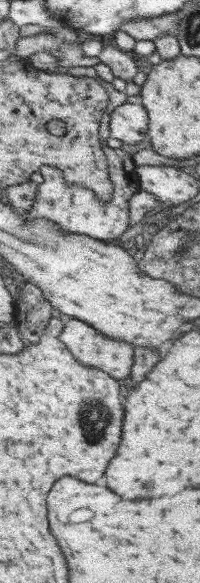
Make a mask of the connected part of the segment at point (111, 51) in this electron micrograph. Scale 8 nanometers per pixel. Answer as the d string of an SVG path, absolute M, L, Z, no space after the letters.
M111 40L105 42L99 58L111 69L114 77L124 81L132 80L138 71L145 68L136 60L134 54L120 50Z

